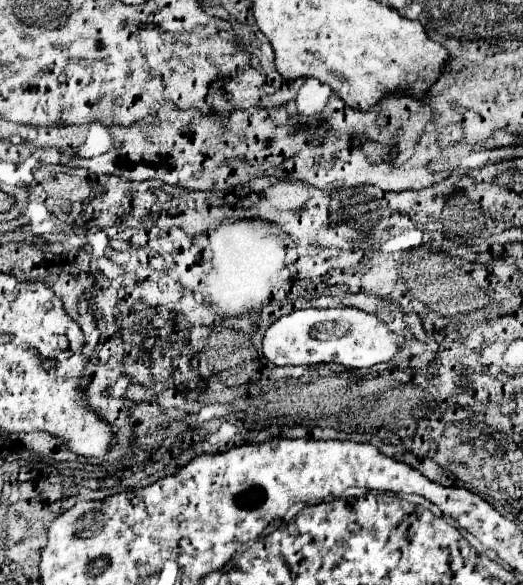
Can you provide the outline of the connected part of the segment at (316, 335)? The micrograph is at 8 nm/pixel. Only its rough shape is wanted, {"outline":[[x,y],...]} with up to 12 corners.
{"outline":[[306,308],[264,334],[278,366],[370,368],[402,352],[370,312]]}

